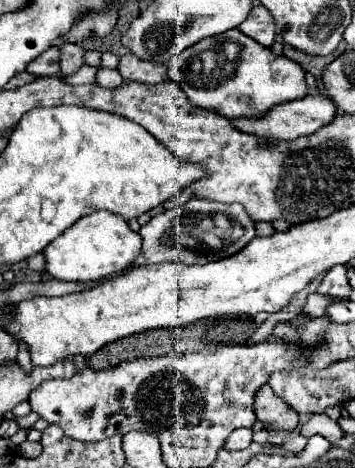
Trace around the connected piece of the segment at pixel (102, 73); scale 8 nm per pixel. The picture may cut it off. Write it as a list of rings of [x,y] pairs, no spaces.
[[[98,69],[96,85],[104,89],[116,89],[122,85],[122,75],[116,69]]]

